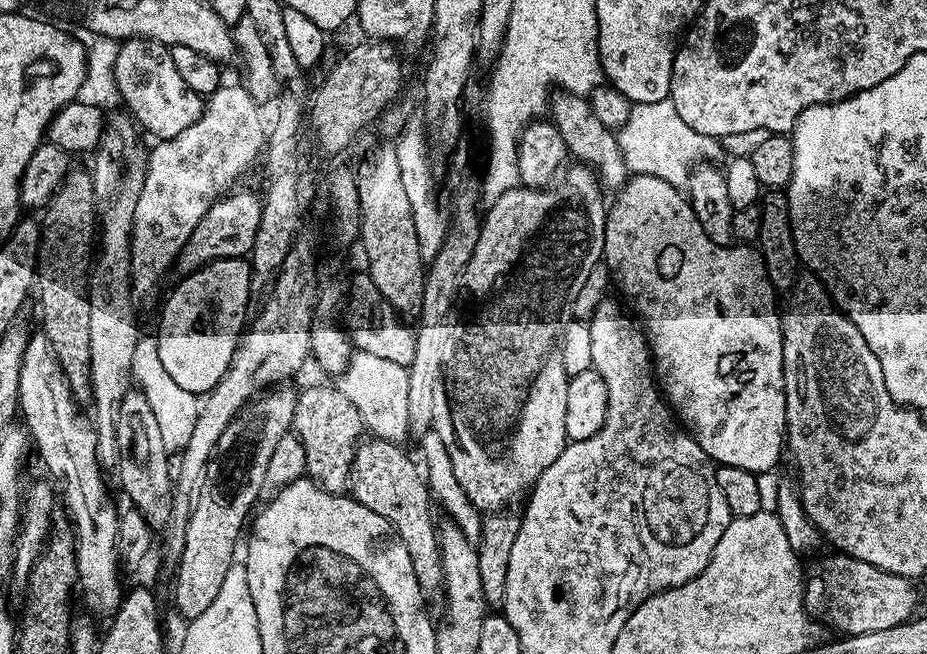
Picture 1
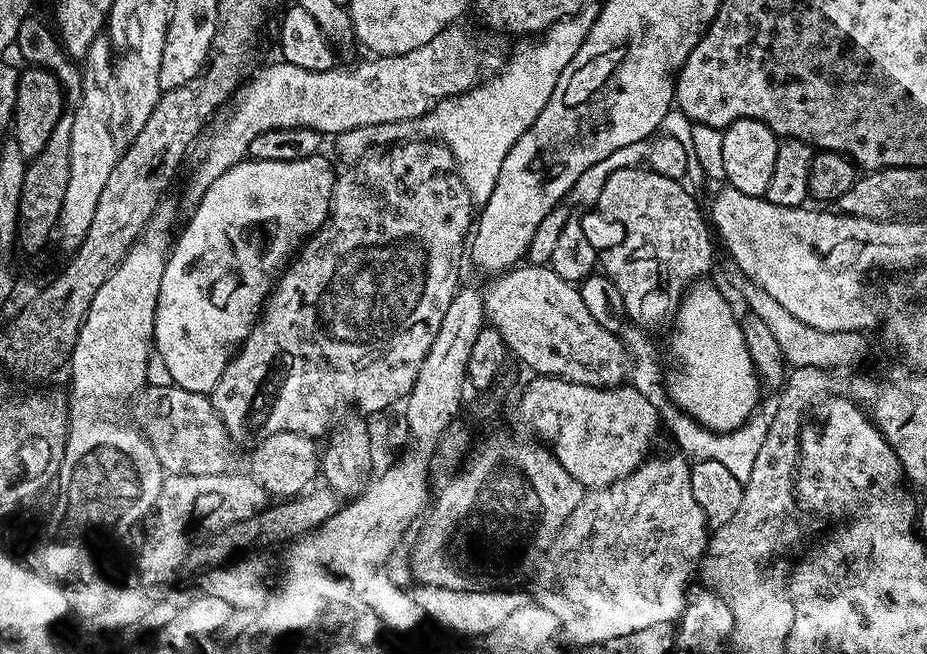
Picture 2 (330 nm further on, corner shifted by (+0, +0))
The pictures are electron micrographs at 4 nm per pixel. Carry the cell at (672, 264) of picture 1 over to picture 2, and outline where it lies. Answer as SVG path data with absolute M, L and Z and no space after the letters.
M708 282L693 283L683 293L684 301L675 309L674 320L676 316L680 329L668 340L668 356L676 360L676 365L667 369L666 389L669 399L702 427L714 432L728 432L742 426L757 411L762 387L750 350L746 348L746 338L742 338L737 313L732 313L727 298L714 285L704 283Z

